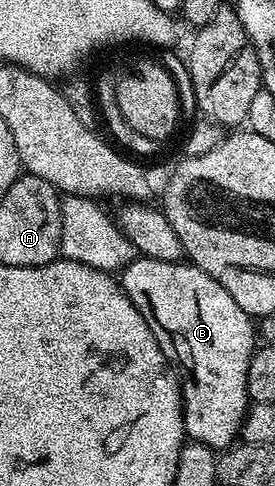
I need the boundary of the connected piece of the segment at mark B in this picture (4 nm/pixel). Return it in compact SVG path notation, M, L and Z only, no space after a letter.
M138 256L121 269L120 283L176 369L182 385L187 437L215 450L229 449L239 439L242 419L251 403L248 366L256 351L255 321L236 306L236 298L216 278L189 262L160 262Z

